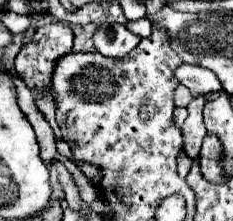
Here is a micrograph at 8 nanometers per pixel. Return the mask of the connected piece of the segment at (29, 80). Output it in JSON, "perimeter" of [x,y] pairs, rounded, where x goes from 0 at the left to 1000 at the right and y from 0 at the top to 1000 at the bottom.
{"perimeter":[[[206,104],[155,131],[129,195],[69,249],[69,321],[120,394],[215,412],[232,276],[309,231],[309,131],[283,104]]]}

